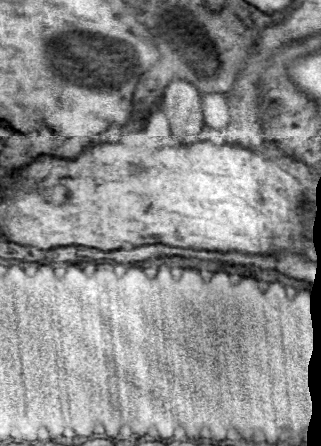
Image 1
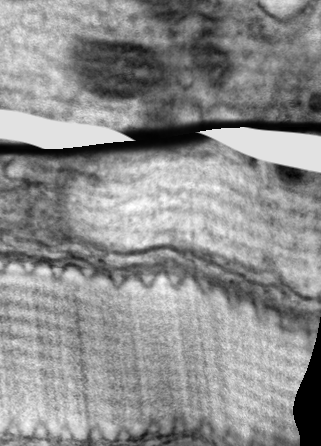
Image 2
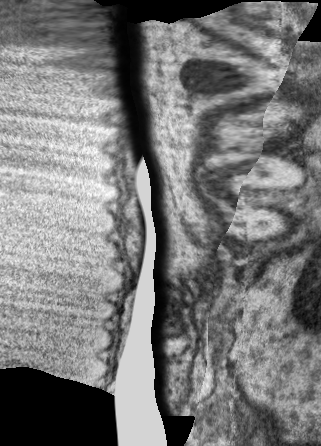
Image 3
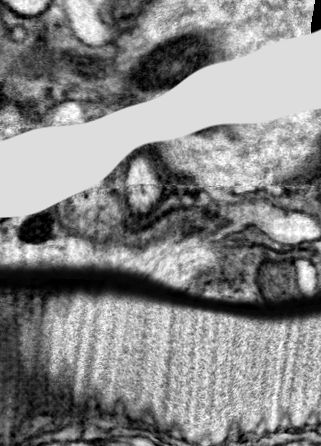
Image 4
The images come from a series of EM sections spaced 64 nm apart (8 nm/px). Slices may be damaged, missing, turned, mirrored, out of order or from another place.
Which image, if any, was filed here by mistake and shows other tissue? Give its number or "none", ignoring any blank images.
none

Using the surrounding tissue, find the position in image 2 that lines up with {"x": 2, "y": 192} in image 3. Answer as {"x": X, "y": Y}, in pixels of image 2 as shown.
{"x": 159, "y": 402}

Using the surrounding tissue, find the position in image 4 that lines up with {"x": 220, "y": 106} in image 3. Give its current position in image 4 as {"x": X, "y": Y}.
{"x": 66, "y": 218}

